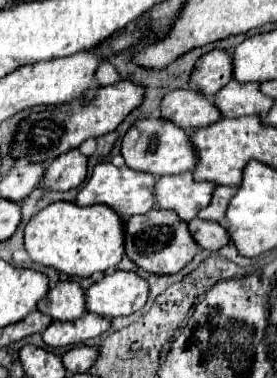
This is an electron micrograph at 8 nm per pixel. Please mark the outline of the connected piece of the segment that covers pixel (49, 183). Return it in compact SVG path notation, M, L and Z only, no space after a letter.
M69 150L55 158L43 172L41 188L53 192L67 192L77 188L87 174L87 158L79 150Z

